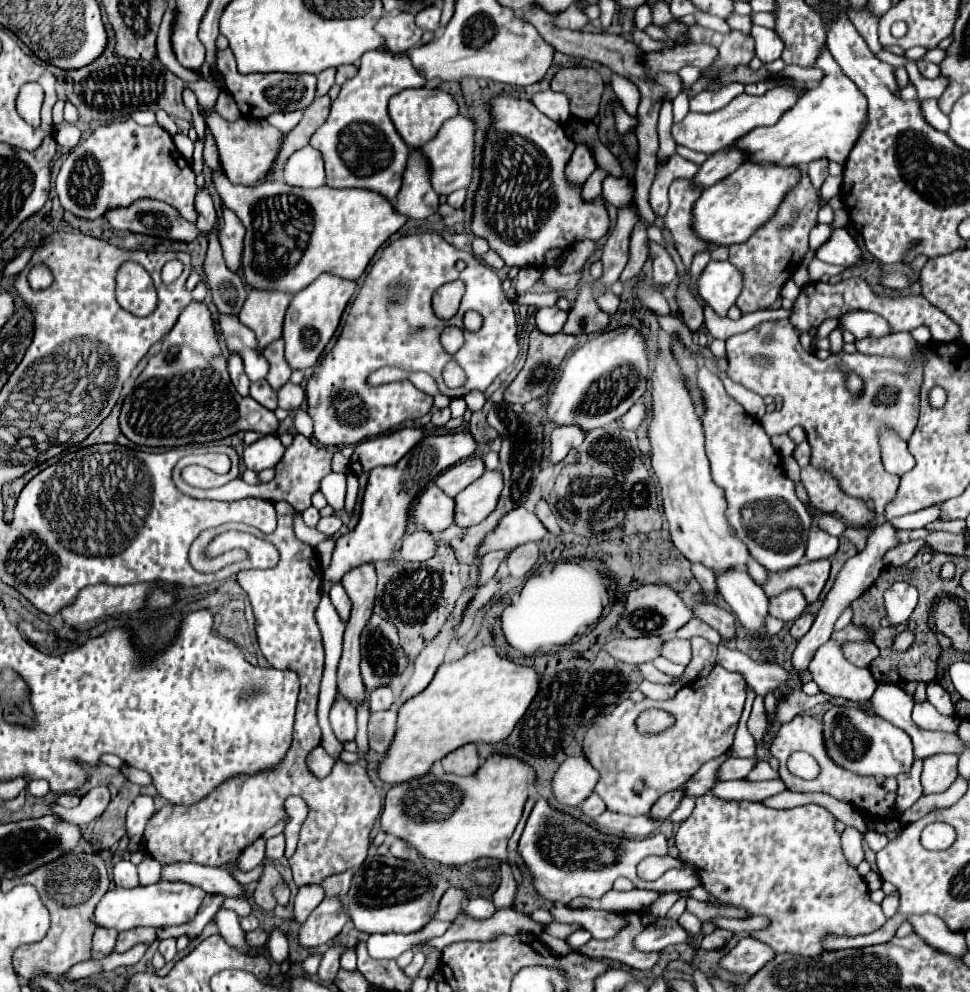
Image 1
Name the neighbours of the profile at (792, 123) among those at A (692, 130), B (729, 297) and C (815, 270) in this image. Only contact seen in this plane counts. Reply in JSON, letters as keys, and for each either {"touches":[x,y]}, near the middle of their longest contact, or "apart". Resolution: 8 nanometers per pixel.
{"A":{"touches":[776,121]},"B":"apart","C":"apart"}

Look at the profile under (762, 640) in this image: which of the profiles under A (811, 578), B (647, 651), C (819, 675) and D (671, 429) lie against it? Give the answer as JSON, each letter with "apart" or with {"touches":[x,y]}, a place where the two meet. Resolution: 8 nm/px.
{"A":{"touches":[765,592]},"B":"apart","C":"apart","D":{"touches":[733,569]}}

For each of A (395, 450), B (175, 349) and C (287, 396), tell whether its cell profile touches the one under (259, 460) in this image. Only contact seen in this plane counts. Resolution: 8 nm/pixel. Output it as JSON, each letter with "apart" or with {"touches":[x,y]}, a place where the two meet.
{"A":"apart","B":{"touches":[269,433]},"C":"apart"}

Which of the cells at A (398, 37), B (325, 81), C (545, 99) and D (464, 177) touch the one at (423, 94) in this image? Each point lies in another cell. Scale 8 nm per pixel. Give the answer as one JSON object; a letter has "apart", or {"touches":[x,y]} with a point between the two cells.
{"A":"apart","B":"apart","C":"apart","D":{"touches":[439,130]}}

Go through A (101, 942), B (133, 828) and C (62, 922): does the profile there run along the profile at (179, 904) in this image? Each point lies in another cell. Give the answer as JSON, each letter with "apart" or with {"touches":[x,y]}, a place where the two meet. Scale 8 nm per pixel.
{"A":{"touches":[108,927]},"B":"apart","C":{"touches":[95,908]}}

